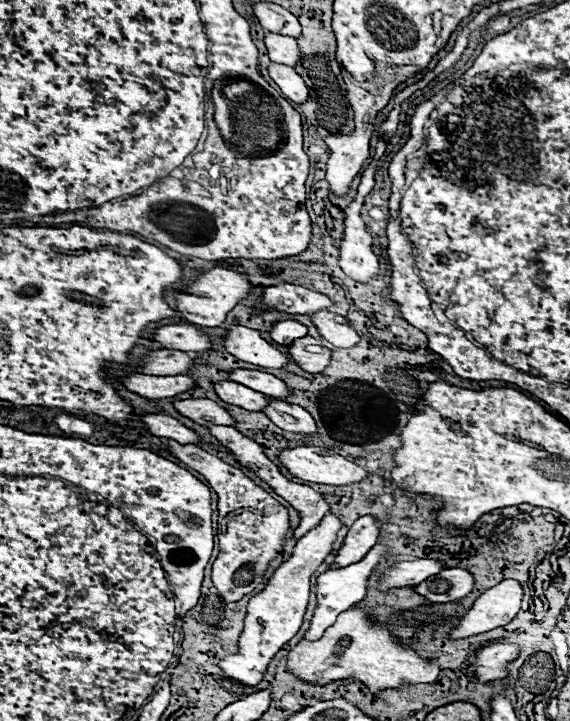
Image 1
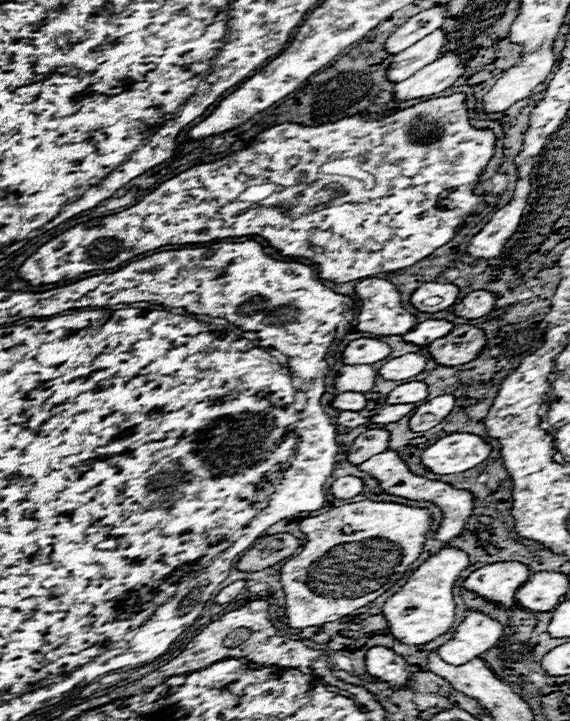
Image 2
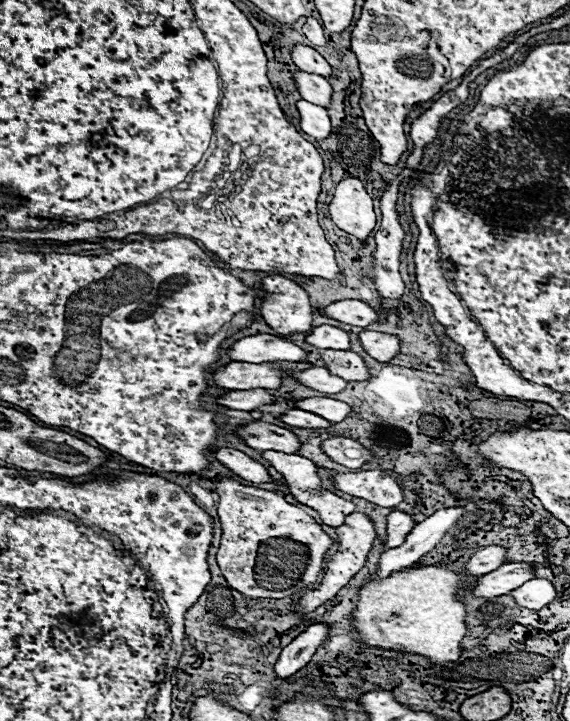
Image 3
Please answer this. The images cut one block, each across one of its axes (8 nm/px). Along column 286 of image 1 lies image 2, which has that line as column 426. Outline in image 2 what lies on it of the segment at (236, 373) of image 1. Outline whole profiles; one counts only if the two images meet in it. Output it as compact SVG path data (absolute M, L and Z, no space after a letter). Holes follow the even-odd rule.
M406 382L396 386L386 396L386 404L414 404L426 400L426 396L428 396L428 388L424 382Z

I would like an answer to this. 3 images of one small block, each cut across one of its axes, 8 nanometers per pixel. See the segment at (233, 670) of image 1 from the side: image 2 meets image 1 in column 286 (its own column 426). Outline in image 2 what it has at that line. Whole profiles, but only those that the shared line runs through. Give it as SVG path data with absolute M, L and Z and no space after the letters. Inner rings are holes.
M446 546L434 552L416 570L412 570L408 582L396 594L392 594L382 606L382 614L388 622L390 634L404 644L426 644L436 636L448 632L452 628L454 610L456 610L452 588L458 574L466 566L468 566L466 552Z

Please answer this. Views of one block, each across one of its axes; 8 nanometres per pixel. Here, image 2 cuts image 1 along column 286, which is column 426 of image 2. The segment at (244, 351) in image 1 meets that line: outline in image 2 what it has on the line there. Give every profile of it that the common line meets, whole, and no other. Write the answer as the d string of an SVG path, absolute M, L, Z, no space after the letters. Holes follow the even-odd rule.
M404 354L400 358L394 358L390 362L386 362L382 368L380 368L380 376L384 380L408 380L416 374L420 374L426 366L428 358L424 356L418 356L418 354Z

